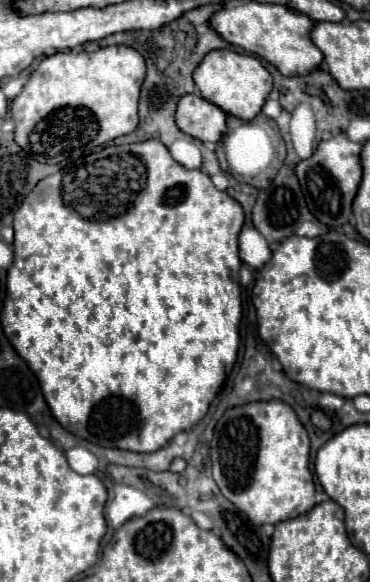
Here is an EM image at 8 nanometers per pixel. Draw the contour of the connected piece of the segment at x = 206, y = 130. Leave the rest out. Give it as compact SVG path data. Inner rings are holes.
M186 94L178 102L176 124L200 142L218 142L226 132L226 114L200 94Z

